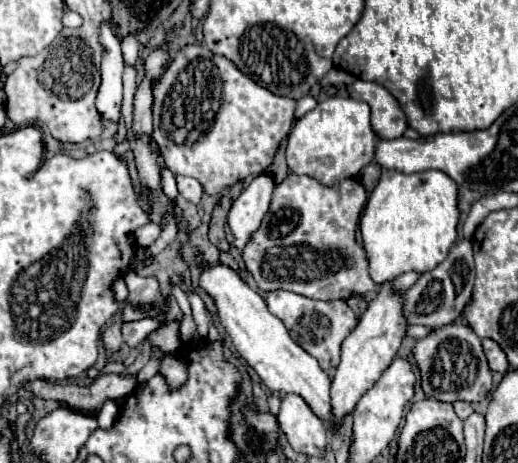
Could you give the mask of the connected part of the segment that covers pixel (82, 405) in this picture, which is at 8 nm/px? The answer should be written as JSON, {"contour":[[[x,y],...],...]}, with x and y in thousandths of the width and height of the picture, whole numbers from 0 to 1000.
{"contour":[[[195,806],[172,832],[118,832],[98,823],[56,823],[48,840],[64,844],[79,862],[110,862],[125,870],[133,883],[156,892],[187,892],[203,862],[230,862],[253,849],[264,832],[261,810],[222,810],[222,806]]]}

